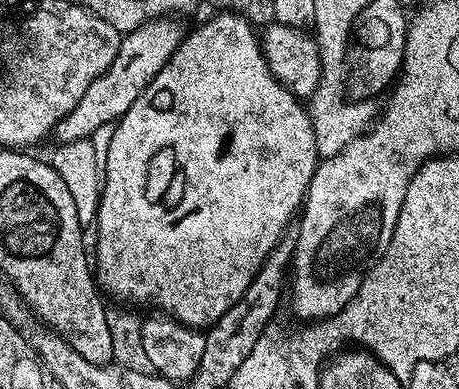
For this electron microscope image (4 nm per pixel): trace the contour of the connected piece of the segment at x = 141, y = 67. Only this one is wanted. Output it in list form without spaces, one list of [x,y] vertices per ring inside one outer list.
[[[174,16],[158,17],[140,24],[134,31],[123,37],[120,48],[116,52],[116,60],[99,76],[88,84],[88,92],[80,96],[80,104],[64,120],[57,122],[53,128],[53,137],[58,137],[59,143],[93,139],[96,128],[117,123],[125,116],[128,108],[136,104],[136,96],[148,88],[148,84],[168,64],[168,60],[176,52],[183,40],[184,29]]]

